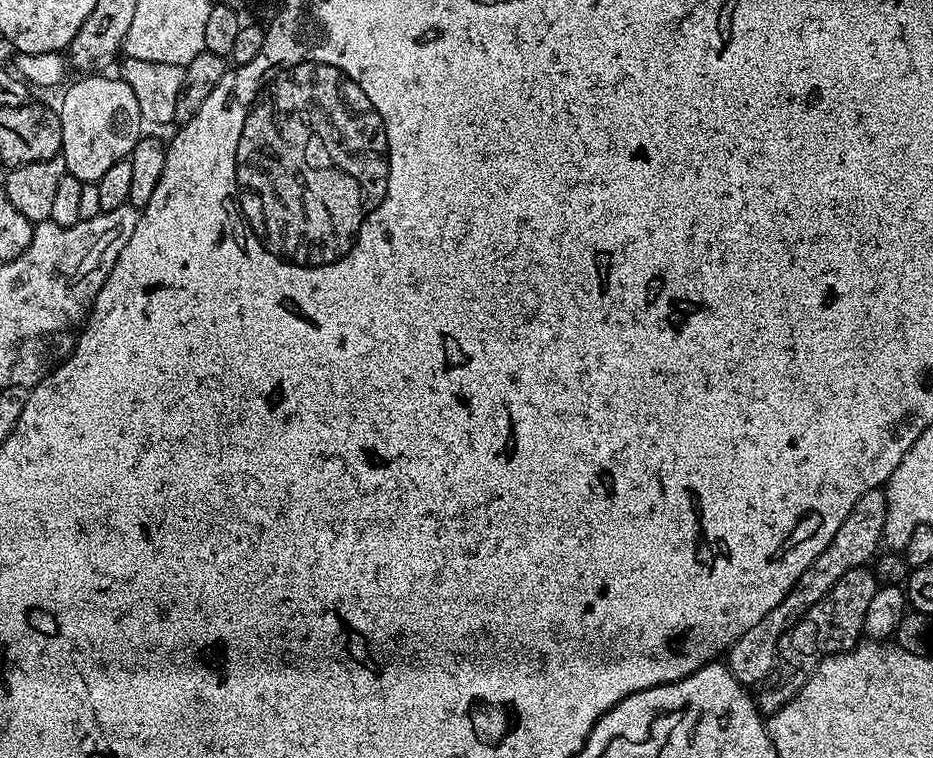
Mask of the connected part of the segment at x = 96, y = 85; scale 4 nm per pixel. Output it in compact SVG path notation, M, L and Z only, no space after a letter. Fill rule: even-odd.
M88 74L77 84L69 83L58 103L62 126L60 155L64 157L68 175L81 182L100 180L114 162L129 159L142 135L142 119L134 91L119 75L108 75L112 74Z

